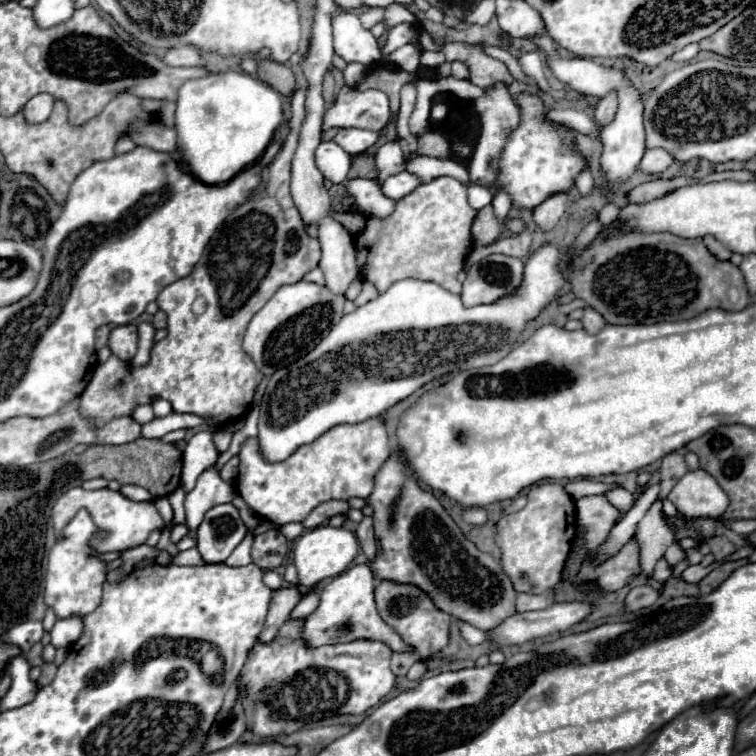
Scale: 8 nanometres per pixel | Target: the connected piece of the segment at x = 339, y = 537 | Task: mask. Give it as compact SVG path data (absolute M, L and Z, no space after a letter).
M316 527L312 531L306 531L304 535L298 537L296 547L294 547L294 565L298 571L298 583L304 587L312 587L316 583L320 583L322 579L328 577L336 577L342 571L348 569L350 561L356 557L358 553L358 539L354 533L350 533L344 527Z

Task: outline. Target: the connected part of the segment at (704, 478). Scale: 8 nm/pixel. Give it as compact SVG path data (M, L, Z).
M702 469L688 471L676 487L670 491L668 499L676 505L682 515L688 517L722 517L728 507L726 493L718 487L712 475Z

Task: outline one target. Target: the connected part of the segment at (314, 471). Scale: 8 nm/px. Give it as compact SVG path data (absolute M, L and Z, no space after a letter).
M380 419L336 425L316 441L298 447L282 463L266 461L260 451L258 437L250 437L238 453L240 469L234 487L258 517L286 525L306 519L316 505L330 499L366 499L372 493L376 473L388 455L388 435Z

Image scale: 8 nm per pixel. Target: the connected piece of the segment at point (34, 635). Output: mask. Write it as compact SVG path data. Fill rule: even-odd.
M24 621L16 627L12 627L10 631L6 631L4 639L18 645L20 649L28 649L34 643L38 643L42 639L42 635L44 635L44 629L42 629L40 621Z

